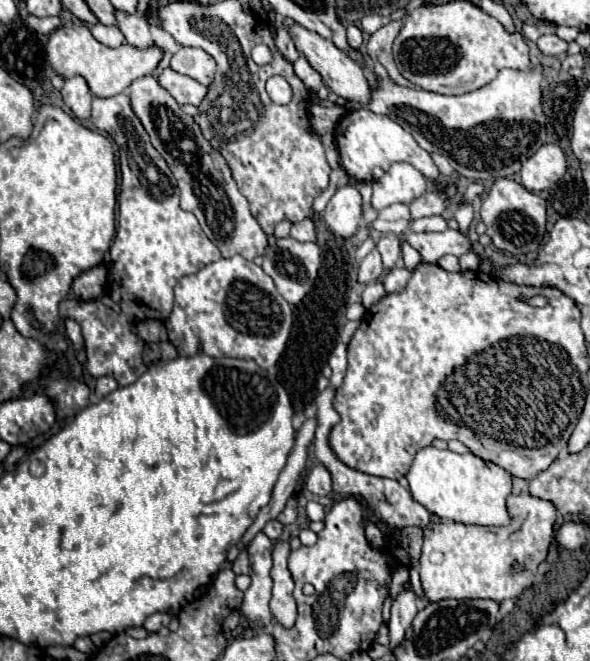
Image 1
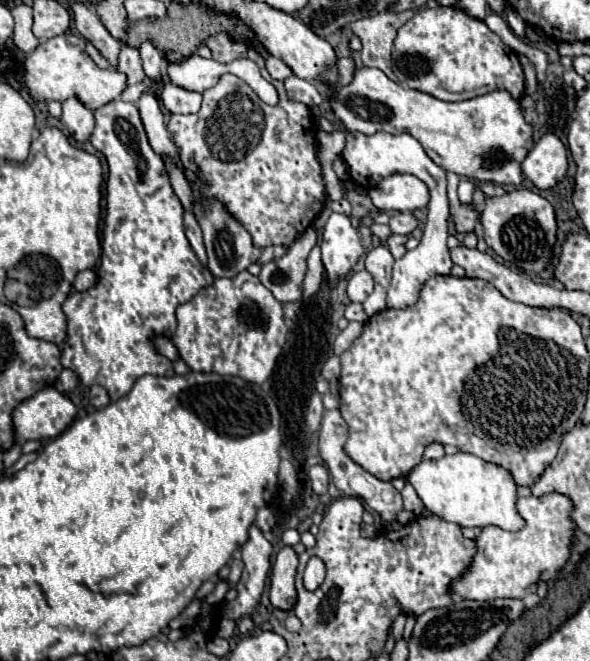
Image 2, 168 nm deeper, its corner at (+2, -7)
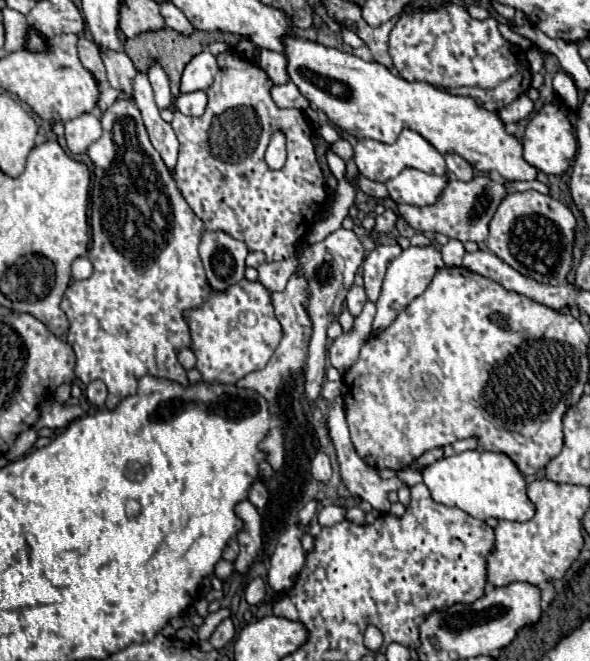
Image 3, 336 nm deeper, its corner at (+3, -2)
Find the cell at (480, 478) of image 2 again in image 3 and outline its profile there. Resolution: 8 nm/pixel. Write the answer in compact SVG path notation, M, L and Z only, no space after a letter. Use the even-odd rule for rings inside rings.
M460 452L436 460L432 466L422 470L424 484L428 486L432 498L444 506L456 506L468 516L486 520L514 520L526 522L534 516L534 504L526 498L526 480L512 464L506 454L498 452Z

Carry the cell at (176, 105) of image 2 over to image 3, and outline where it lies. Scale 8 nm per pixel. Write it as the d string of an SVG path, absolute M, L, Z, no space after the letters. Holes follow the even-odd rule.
M188 92L188 94L180 94L174 100L174 106L178 112L188 114L188 116L200 116L204 112L204 104L206 104L206 92Z

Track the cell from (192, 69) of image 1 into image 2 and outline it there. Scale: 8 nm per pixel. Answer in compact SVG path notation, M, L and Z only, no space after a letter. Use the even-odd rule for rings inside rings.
M191 55L181 63L171 63L167 67L167 75L175 85L181 85L183 89L203 93L205 89L211 89L217 85L219 77L225 73L225 65L203 59L199 55Z

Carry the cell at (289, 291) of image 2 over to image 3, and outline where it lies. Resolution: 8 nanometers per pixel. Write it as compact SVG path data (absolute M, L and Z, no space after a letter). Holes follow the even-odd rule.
M298 248L290 258L282 260L282 262L264 262L258 266L258 280L270 290L270 292L282 292L286 288L288 278L296 272L298 268L298 256L300 256Z

